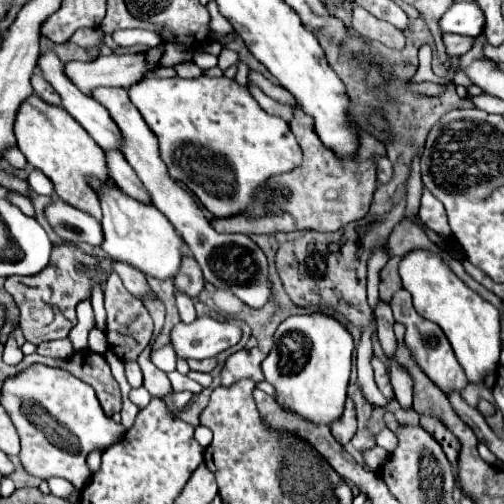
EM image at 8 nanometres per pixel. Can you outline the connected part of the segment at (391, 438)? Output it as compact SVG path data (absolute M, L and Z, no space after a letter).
M383 429L383 431L379 431L379 433L375 435L375 443L391 453L391 451L397 447L397 437L395 437L389 429Z

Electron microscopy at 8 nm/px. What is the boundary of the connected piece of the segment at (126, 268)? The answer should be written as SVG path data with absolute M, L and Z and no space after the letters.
M111 261L111 271L117 273L123 281L123 285L127 287L129 293L133 293L137 299L145 299L147 293L151 291L149 285L147 285L147 279L141 271L137 271L135 267L127 265L127 263L113 263Z

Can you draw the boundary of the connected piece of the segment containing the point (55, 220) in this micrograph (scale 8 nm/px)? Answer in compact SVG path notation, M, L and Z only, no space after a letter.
M55 199L47 207L47 219L49 219L53 231L63 241L71 241L71 243L85 241L89 245L101 245L103 243L101 221L97 221L93 215L77 211L75 207L67 205L61 199Z

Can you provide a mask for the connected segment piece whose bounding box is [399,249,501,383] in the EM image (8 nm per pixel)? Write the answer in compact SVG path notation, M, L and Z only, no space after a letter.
M413 249L401 257L399 275L403 289L413 297L417 313L433 323L437 323L447 335L465 375L469 381L483 381L489 373L495 371L501 353L499 339L499 311L487 303L481 295L469 289L441 259L439 253L429 249Z

